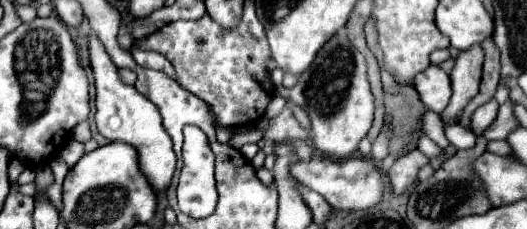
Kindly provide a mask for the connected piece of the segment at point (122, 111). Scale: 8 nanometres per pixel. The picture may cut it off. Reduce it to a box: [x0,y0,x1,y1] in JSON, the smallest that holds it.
[89,35,175,193]

